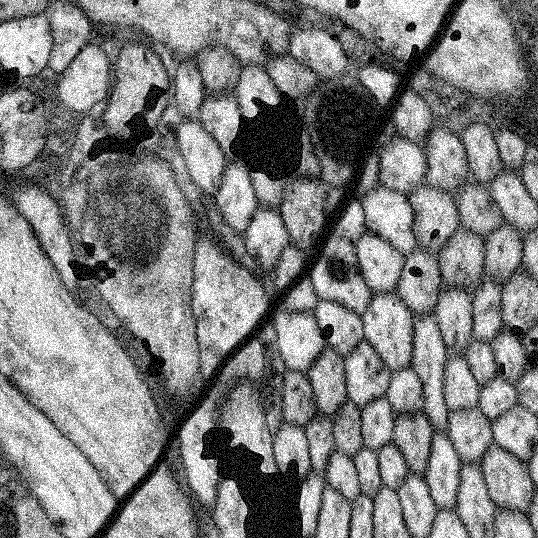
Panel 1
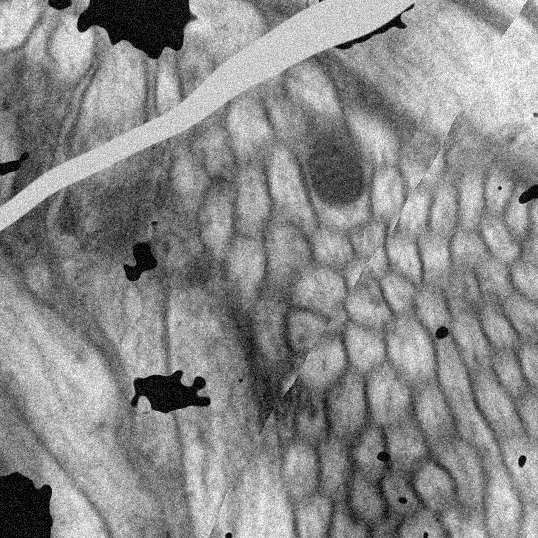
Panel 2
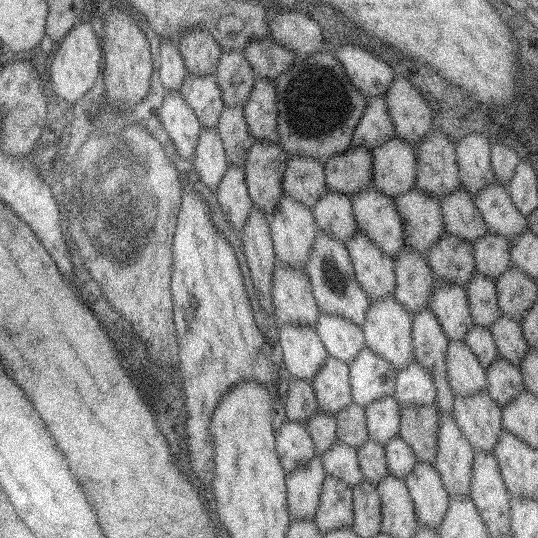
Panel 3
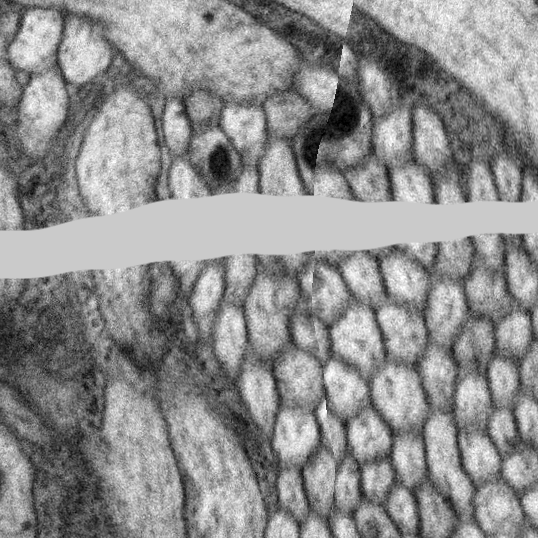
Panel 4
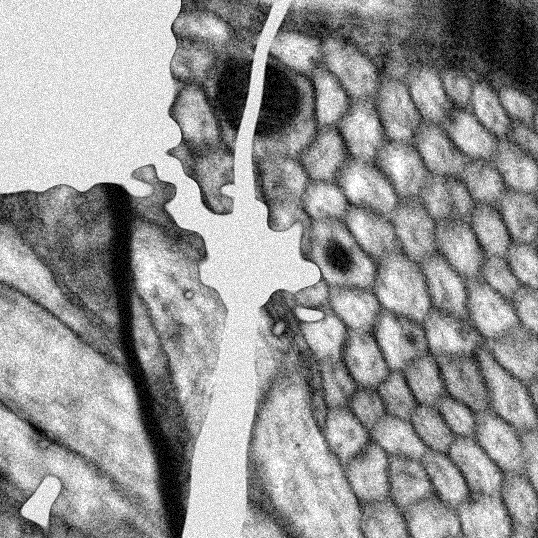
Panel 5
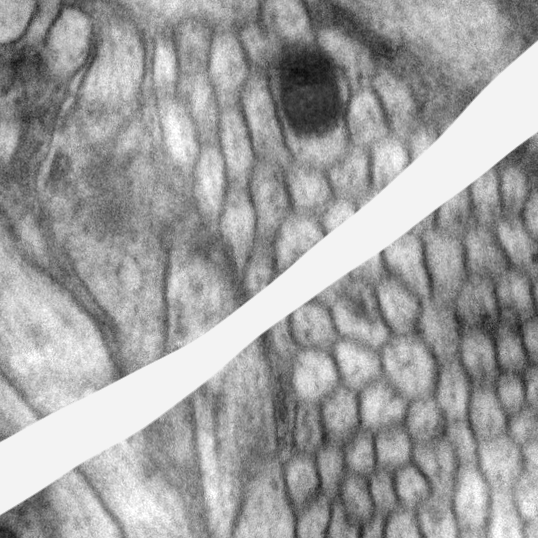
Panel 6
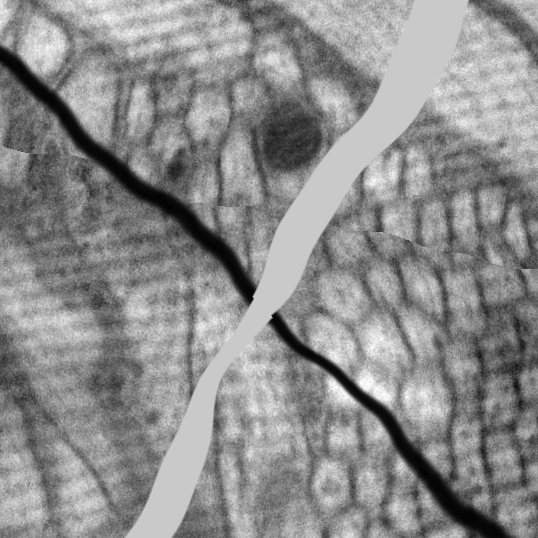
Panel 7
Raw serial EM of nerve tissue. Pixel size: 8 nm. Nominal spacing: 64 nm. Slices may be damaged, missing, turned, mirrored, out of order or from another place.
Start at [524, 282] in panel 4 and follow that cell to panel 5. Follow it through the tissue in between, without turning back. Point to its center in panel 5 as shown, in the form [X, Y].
[476, 142]

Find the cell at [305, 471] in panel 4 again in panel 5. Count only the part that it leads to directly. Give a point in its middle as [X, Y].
[361, 354]

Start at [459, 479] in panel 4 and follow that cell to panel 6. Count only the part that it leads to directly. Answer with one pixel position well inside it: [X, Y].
[452, 390]

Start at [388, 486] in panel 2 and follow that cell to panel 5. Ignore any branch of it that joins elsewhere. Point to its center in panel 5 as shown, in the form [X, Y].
[427, 421]

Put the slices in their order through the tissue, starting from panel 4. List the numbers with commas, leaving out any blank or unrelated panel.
4, 7, 2, 6, 1, 3, 5

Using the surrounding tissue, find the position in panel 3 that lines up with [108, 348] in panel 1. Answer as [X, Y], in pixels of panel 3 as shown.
[93, 326]

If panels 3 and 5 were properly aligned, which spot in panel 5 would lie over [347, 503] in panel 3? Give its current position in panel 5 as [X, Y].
[425, 483]

